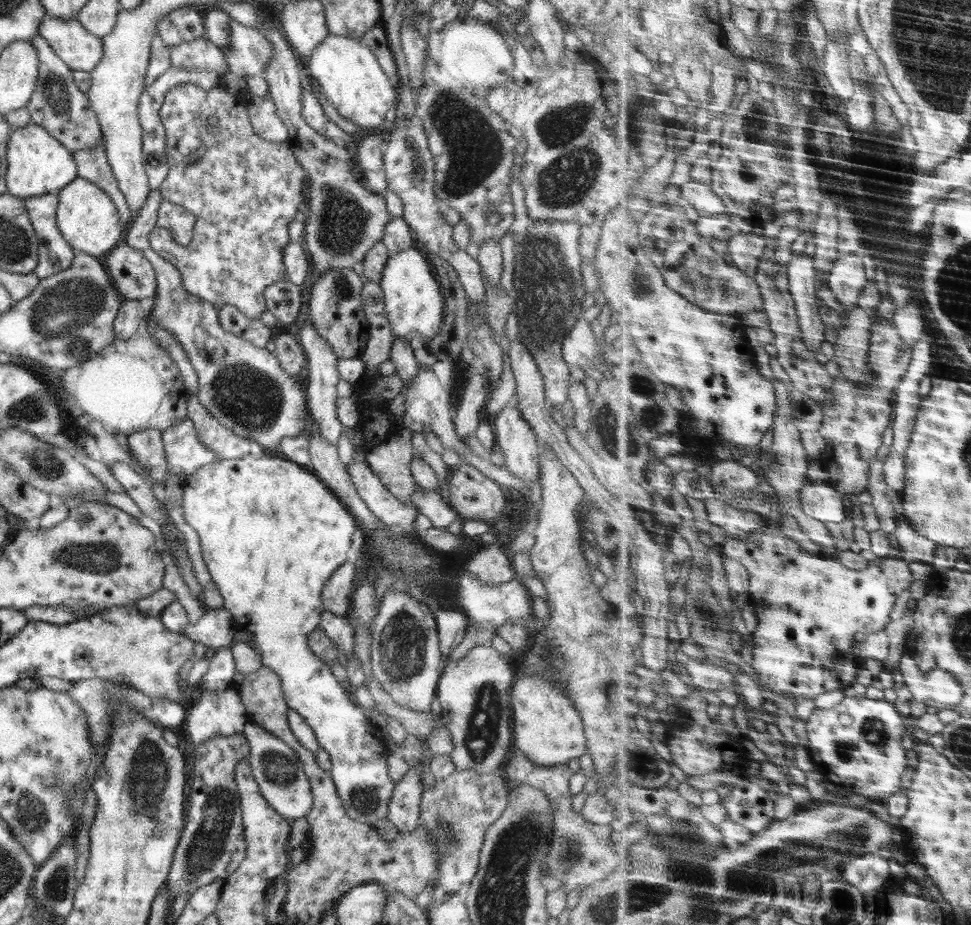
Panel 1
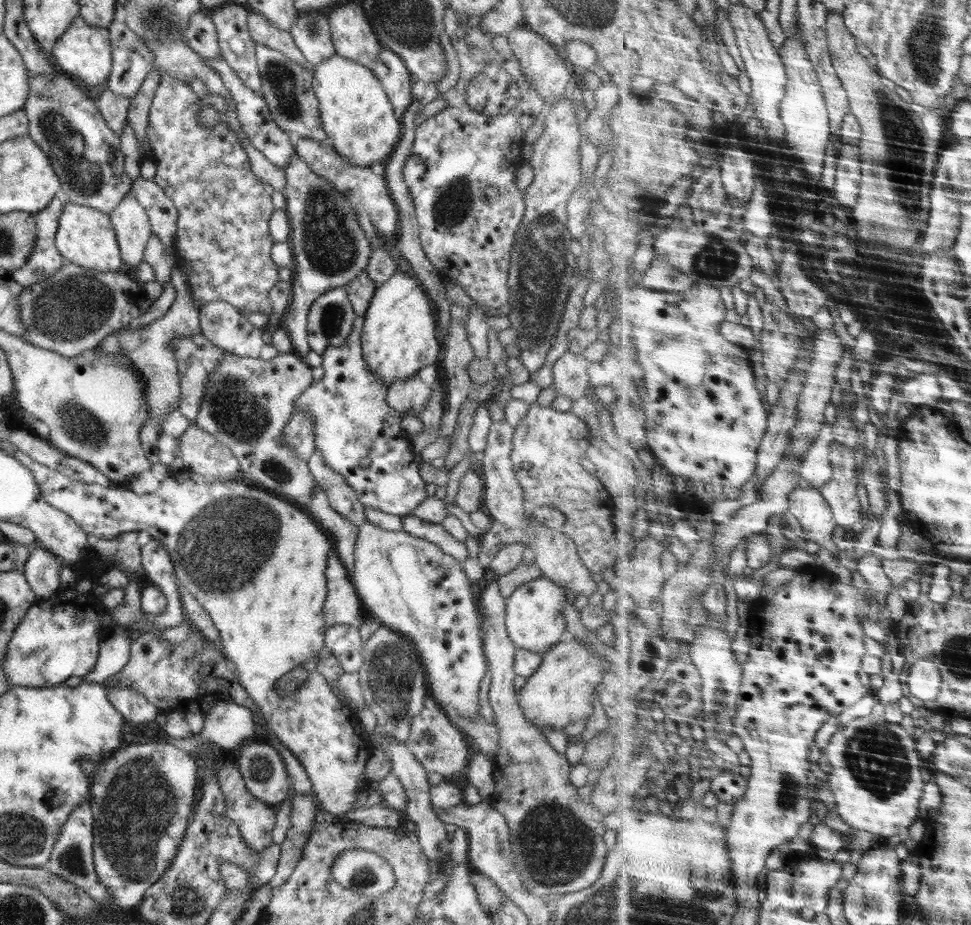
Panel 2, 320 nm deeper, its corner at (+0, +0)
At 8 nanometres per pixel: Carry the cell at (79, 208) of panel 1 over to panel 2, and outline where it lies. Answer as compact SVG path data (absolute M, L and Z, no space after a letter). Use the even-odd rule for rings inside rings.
M66 202L63 205L55 234L55 246L66 262L82 268L106 272L118 271L124 266L109 215L83 204Z

